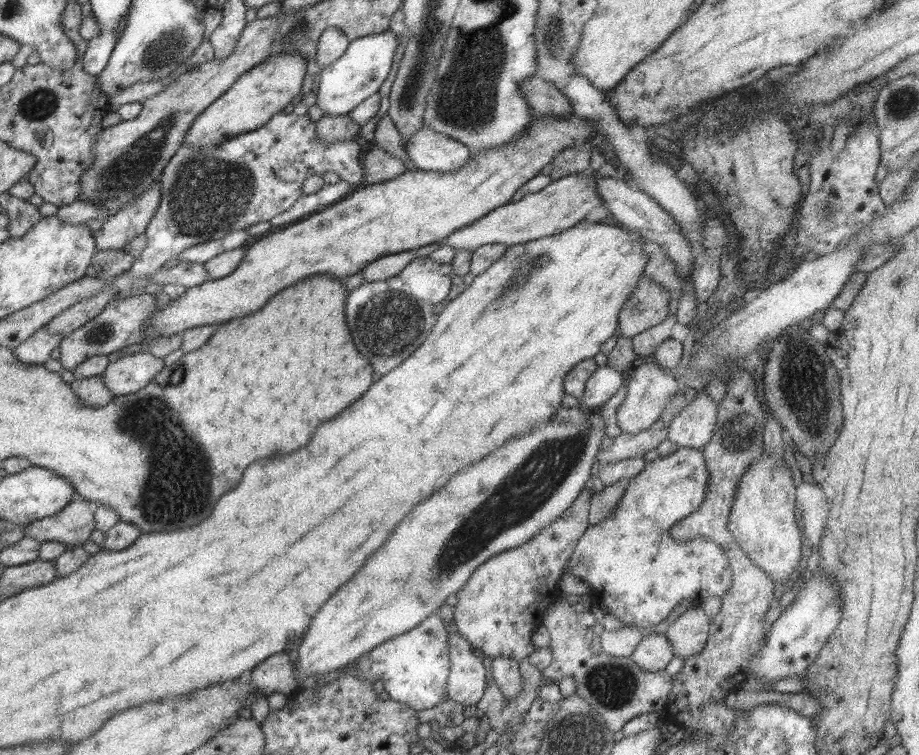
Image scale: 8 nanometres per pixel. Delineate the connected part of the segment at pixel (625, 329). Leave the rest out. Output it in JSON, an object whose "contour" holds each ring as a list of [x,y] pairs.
{"contour":[[[639,275],[635,290],[631,291],[617,312],[617,328],[623,338],[631,338],[669,317],[670,294],[650,276]]]}

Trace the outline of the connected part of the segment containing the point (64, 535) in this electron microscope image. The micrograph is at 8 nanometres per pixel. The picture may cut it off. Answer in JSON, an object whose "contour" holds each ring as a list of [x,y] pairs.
{"contour":[[[75,497],[60,512],[25,525],[25,537],[42,541],[59,541],[67,547],[81,546],[95,530],[93,505]]]}

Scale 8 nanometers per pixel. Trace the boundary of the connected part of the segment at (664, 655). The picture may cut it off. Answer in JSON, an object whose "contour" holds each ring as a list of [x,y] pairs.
{"contour":[[[648,634],[635,647],[630,657],[644,671],[655,672],[664,670],[674,654],[664,635]]]}

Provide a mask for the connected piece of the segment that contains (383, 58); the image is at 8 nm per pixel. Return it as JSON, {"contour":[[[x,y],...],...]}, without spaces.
{"contour":[[[390,31],[351,40],[348,42],[348,48],[335,62],[325,64],[318,69],[319,88],[314,105],[329,116],[348,114],[368,96],[377,93],[389,74],[389,69],[396,64],[398,50],[399,43]]]}

